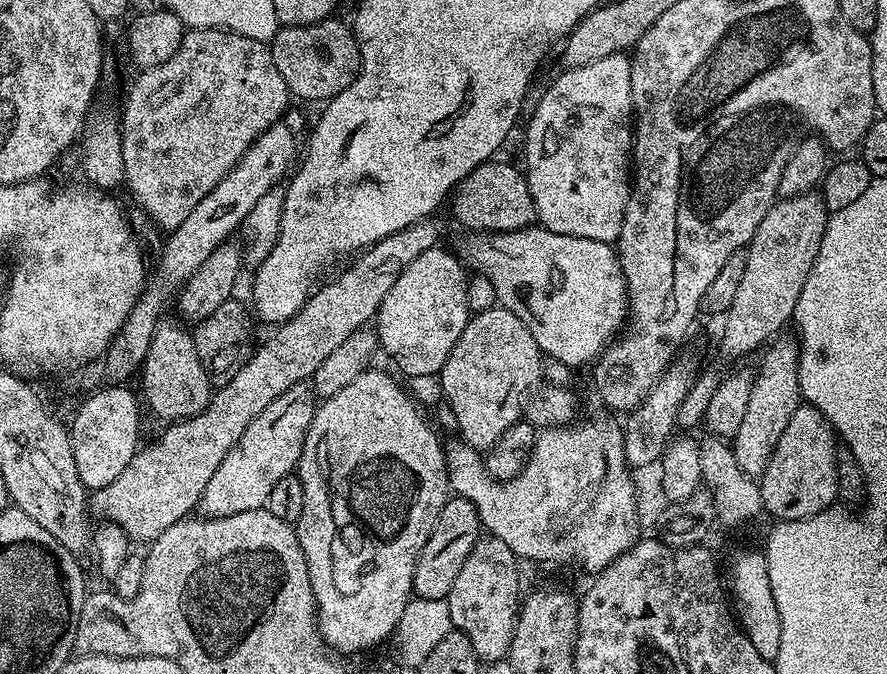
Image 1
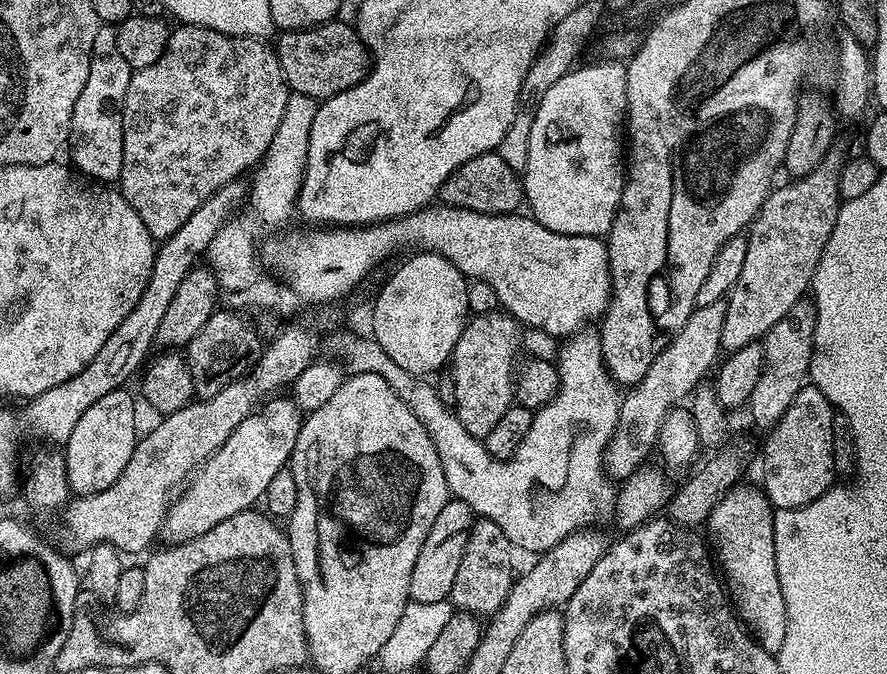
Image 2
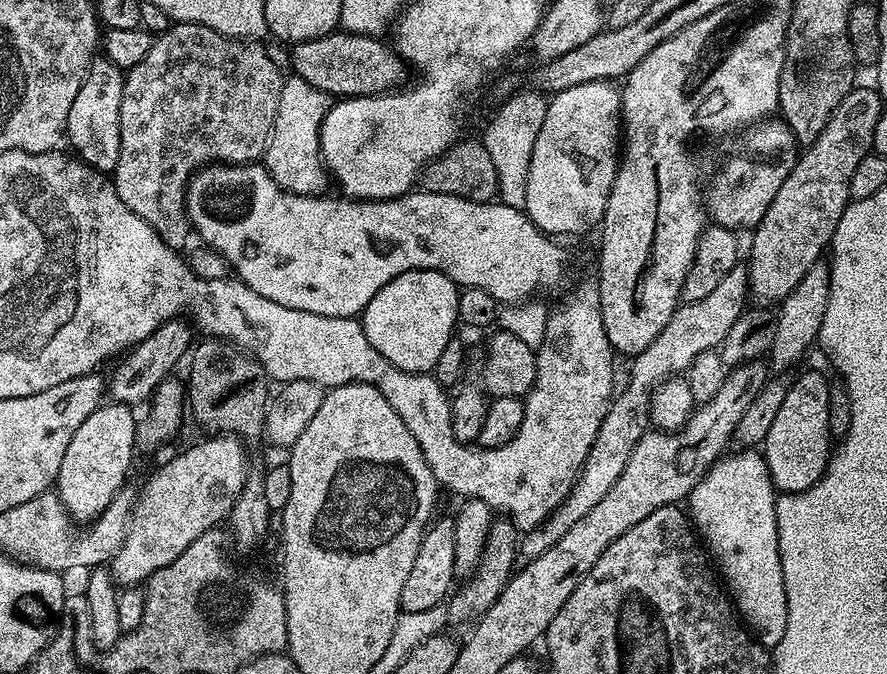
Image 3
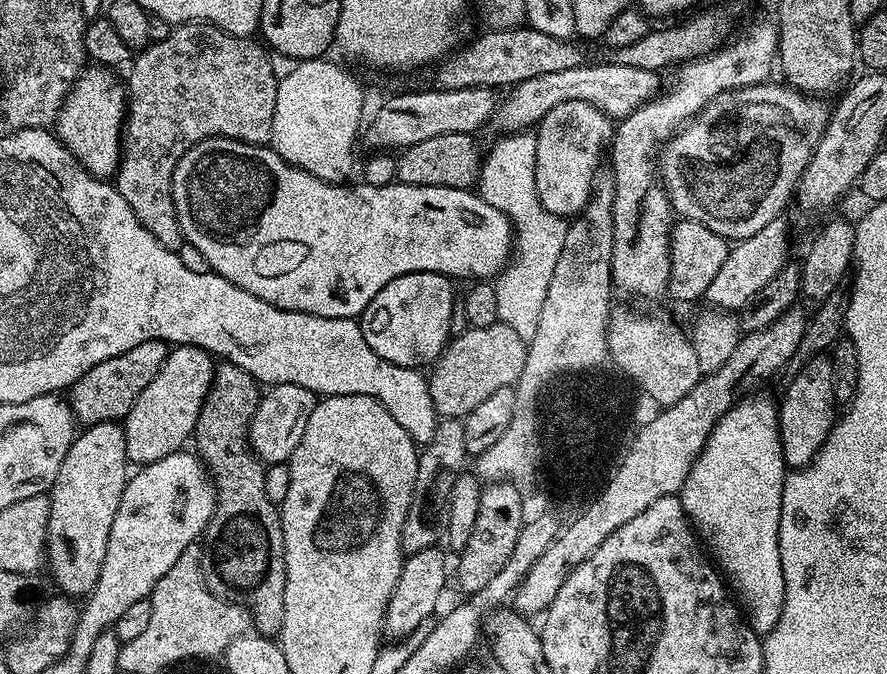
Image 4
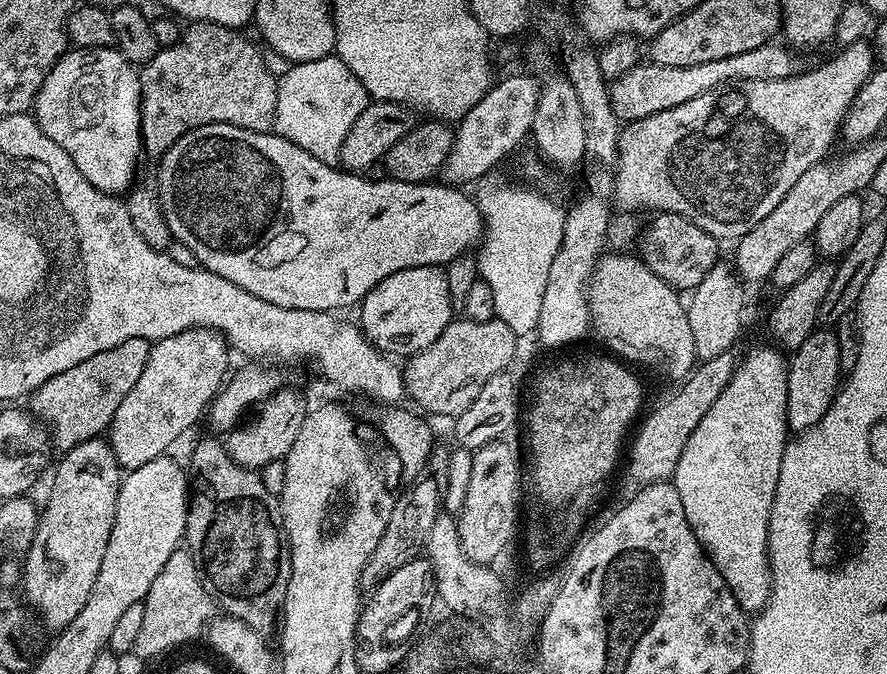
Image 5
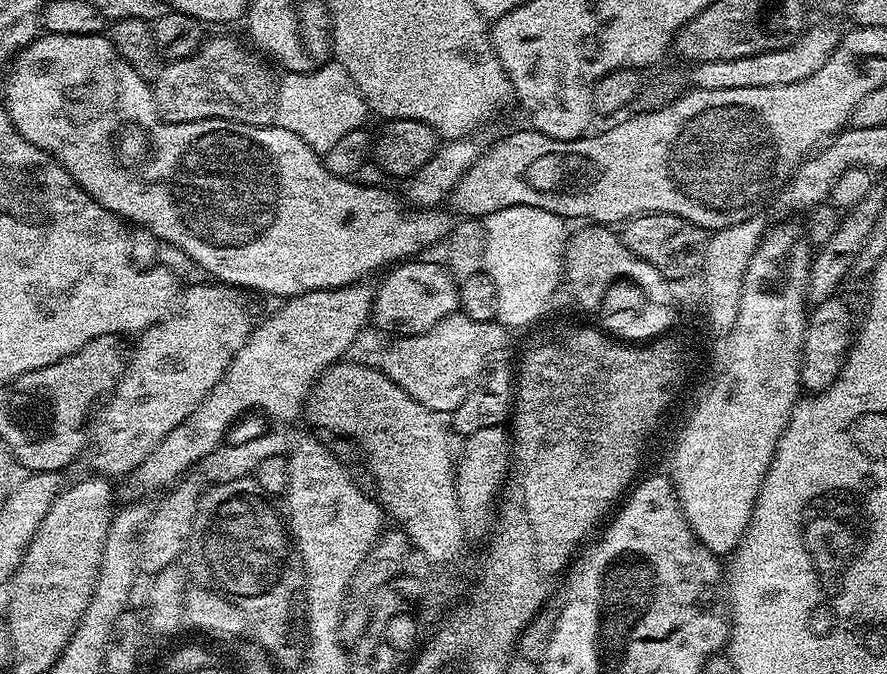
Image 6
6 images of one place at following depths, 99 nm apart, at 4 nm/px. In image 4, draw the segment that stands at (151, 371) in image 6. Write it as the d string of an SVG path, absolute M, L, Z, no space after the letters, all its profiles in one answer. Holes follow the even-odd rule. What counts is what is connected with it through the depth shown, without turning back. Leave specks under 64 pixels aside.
M181 344L169 351L168 356L162 362L162 366L154 374L154 378L150 378L146 390L142 390L142 394L138 394L134 406L122 421L124 441L126 442L124 455L133 465L143 466L150 462L158 462L158 458L166 458L166 454L181 451L187 445L184 443L187 440L189 443L193 439L198 414L202 410L206 394L212 389L213 371L213 357L202 348L196 348L192 344Z

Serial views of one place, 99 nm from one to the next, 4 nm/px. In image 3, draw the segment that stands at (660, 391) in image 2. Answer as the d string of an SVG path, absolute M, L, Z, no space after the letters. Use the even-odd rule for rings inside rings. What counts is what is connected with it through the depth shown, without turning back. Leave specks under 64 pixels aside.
M737 266L730 270L730 274L726 274L726 278L722 278L722 283L707 298L689 304L681 303L670 322L662 326L662 334L658 334L658 338L654 338L654 342L650 342L646 350L634 357L631 361L632 373L628 376L629 384L621 392L619 389L618 395L608 405L606 418L602 418L602 426L595 435L594 445L577 475L571 494L551 513L548 520L529 529L521 537L518 554L523 561L533 560L544 554L609 493L630 460L634 446L649 429L648 411L653 391L673 376L687 373L696 355L702 354L703 351L719 349L730 326L734 326L740 313L745 311L749 300L748 269Z

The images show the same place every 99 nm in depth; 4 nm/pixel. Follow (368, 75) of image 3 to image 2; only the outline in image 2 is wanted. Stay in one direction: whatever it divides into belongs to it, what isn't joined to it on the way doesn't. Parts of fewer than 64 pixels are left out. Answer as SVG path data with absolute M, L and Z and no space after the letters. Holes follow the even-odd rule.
M329 22L316 28L284 30L279 33L280 41L274 44L274 51L284 81L292 92L309 96L314 101L329 100L342 90L358 86L368 77L370 71L370 53L360 40L351 23L336 24Z

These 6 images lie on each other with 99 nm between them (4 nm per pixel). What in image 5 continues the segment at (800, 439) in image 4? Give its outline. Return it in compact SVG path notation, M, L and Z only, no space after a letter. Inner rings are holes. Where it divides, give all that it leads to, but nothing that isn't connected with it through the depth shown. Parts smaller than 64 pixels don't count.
M814 330L791 353L788 360L788 385L786 386L786 418L788 427L799 434L812 428L830 410L832 400L842 383L839 368L838 338L832 330Z

